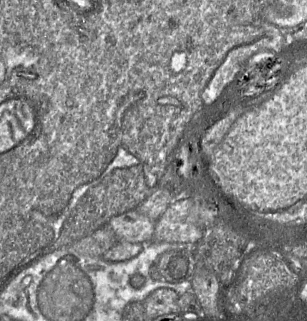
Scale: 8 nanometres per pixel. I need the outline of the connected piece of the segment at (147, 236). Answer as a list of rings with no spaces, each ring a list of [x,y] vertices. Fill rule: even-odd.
[[[137,209],[113,216],[108,226],[114,231],[118,242],[147,243],[152,241],[156,221]]]

